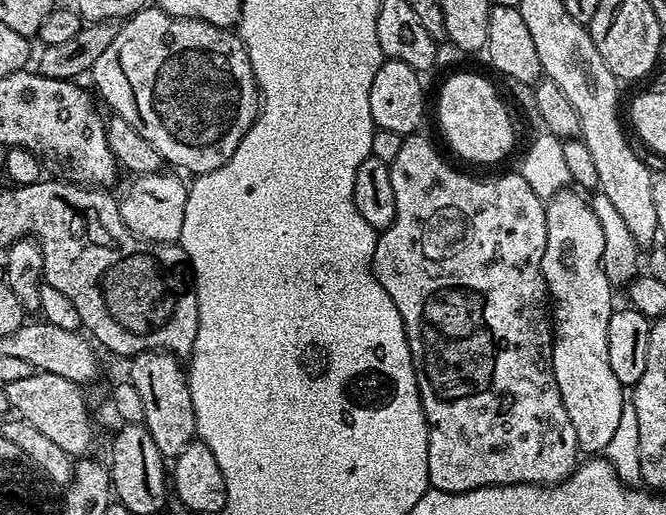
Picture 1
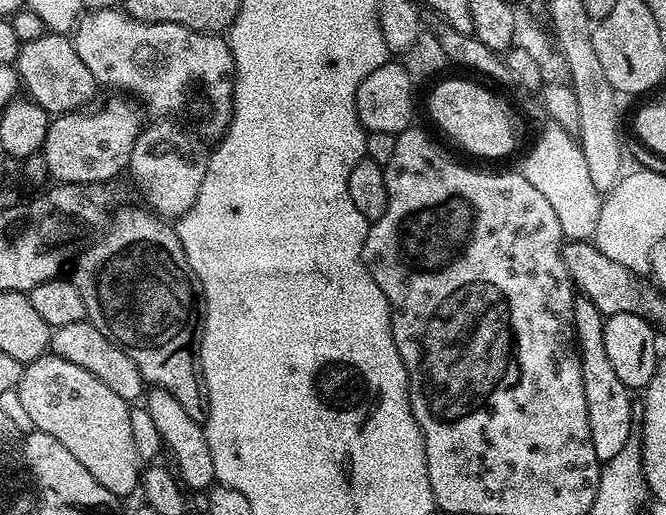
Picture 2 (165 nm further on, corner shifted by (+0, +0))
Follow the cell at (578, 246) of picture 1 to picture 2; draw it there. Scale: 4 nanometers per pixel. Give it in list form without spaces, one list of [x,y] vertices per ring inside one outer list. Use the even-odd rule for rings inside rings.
[[[585,298],[577,299],[574,320],[586,390],[586,408],[590,418],[590,438],[594,442],[594,454],[601,462],[621,453],[622,446],[626,446],[626,438],[634,434],[632,400],[628,397],[631,396],[630,389],[624,385],[622,378],[618,378],[618,374],[614,374],[614,366],[610,366],[610,358],[606,358],[605,319],[605,315],[595,308],[594,302]]]

